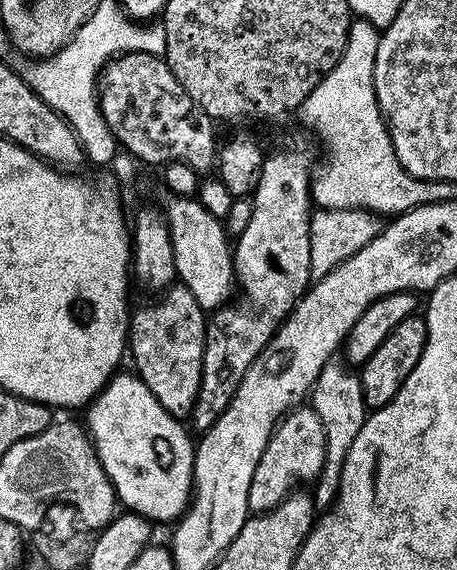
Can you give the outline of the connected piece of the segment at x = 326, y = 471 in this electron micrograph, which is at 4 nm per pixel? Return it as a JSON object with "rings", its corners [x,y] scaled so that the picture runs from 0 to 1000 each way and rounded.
{"rings":[[[726,628],[702,649],[687,681],[676,689],[676,714],[689,721],[694,733],[702,733],[702,747],[711,754],[711,811],[698,828],[698,840],[687,844],[685,868],[691,893],[713,895],[733,879],[755,796],[764,796],[772,768],[781,768],[790,747],[803,739],[807,718],[790,691],[783,658],[742,628]]]}

